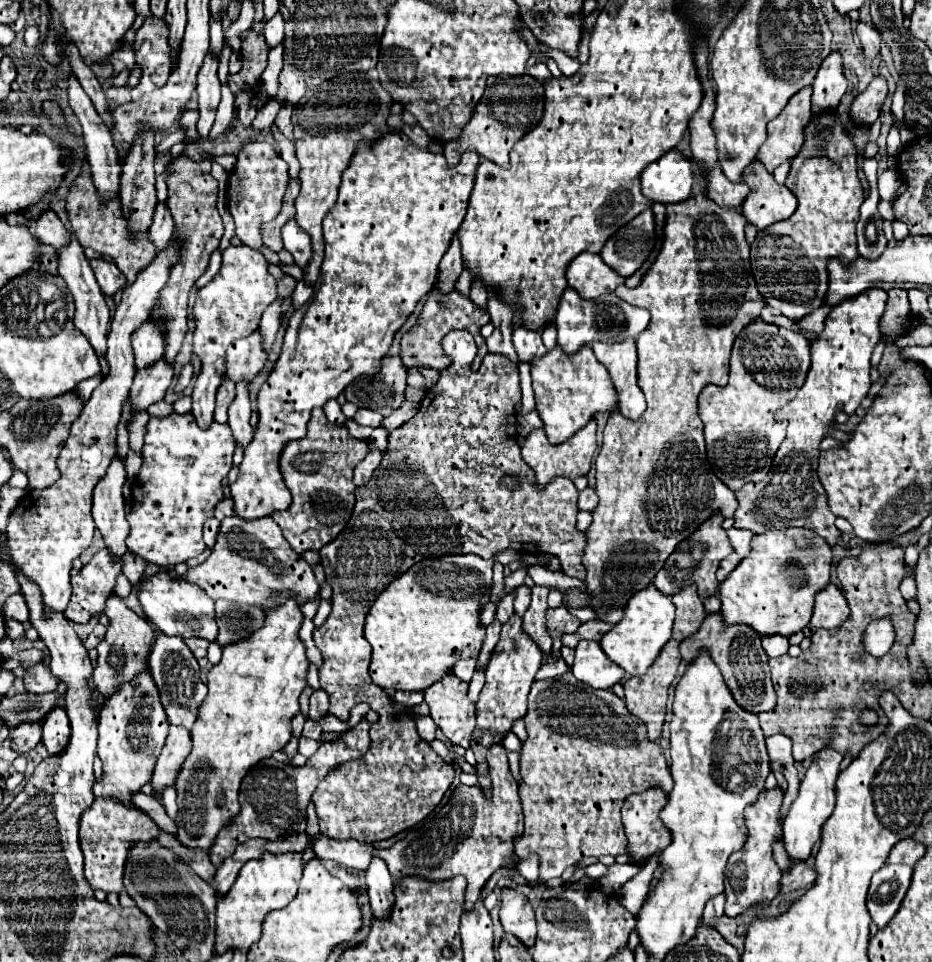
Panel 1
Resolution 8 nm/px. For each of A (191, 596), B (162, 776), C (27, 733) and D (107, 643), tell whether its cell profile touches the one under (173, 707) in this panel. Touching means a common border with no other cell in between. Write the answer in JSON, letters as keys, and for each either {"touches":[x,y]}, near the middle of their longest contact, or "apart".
{"A":{"touches":[170,635]},"B":{"touches":[180,725]},"C":"apart","D":{"touches":[151,647]}}

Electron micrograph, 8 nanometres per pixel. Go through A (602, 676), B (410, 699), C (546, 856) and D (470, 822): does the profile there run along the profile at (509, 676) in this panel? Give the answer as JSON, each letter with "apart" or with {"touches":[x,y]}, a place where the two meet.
{"A":"apart","B":"apart","C":{"touches":[527,699]},"D":{"touches":[489,769]}}

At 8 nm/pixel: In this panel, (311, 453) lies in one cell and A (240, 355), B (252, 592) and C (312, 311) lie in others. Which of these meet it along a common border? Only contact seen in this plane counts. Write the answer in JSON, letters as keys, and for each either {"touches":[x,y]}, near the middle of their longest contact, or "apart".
{"A":"apart","B":{"touches":[284,536]},"C":{"touches":[279,459]}}

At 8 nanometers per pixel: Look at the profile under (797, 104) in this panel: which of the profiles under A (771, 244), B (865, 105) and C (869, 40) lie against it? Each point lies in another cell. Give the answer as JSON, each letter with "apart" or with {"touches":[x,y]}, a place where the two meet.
{"A":{"touches":[803,139]},"B":"apart","C":"apart"}

